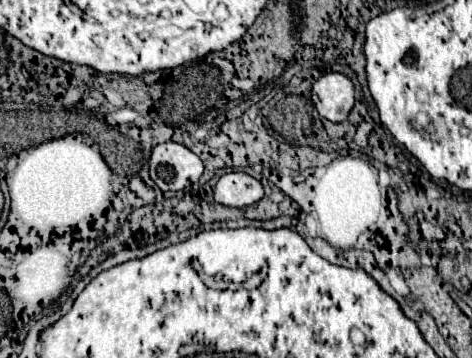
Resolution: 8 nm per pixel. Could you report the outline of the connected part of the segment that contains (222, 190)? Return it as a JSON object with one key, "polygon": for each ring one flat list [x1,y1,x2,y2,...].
{"polygon":[[229,172,219,178,213,188,213,194,215,200,223,206,245,208,263,198,263,186,247,172]]}

